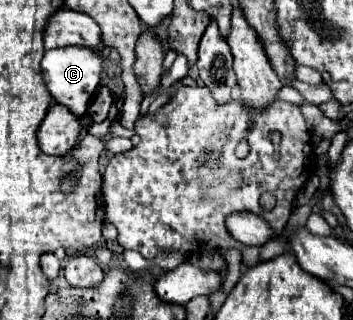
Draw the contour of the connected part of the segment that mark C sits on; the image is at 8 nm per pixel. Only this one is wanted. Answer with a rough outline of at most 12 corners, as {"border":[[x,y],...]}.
{"border":[[82,48],[46,50],[52,98],[84,116],[104,58]]}

